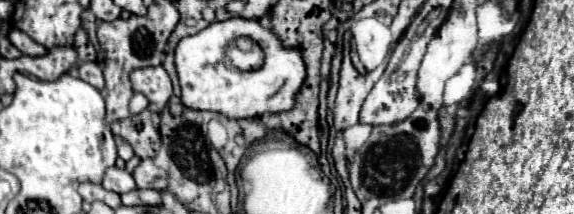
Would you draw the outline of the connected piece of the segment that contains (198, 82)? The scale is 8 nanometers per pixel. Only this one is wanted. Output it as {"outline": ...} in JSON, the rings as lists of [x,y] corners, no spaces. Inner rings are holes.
{"outline":[[[229,18],[223,22],[213,22],[201,32],[193,36],[185,36],[177,48],[175,48],[175,68],[181,84],[181,102],[187,108],[193,110],[211,110],[219,112],[227,118],[255,118],[267,112],[285,112],[293,108],[293,100],[297,94],[297,88],[301,88],[305,80],[305,64],[301,60],[301,52],[295,48],[283,48],[281,40],[275,36],[271,28],[261,28],[257,20],[241,20],[241,18]],[[239,36],[247,36],[256,46],[263,48],[265,52],[265,64],[259,70],[239,71],[227,58],[229,44],[236,44]]]}

